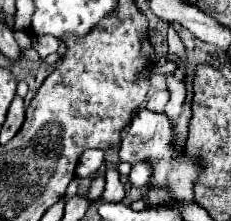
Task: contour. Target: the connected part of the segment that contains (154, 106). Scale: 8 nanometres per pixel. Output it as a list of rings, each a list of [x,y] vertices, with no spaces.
[[[155,91],[153,95],[149,95],[149,99],[145,101],[145,107],[149,109],[149,111],[155,111],[155,113],[161,113],[163,111],[163,107],[167,105],[167,91]]]

